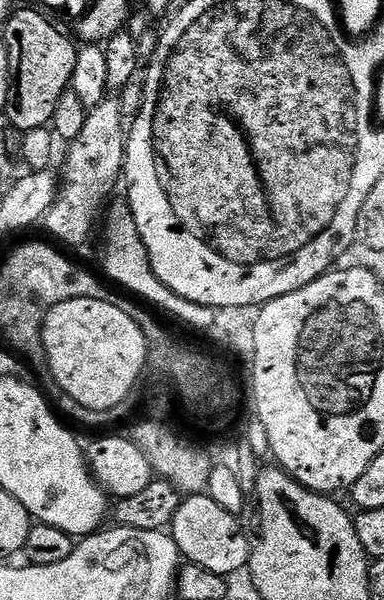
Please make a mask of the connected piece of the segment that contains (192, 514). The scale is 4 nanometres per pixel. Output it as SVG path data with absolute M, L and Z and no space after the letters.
M207 494L189 496L177 508L170 527L170 535L179 553L191 564L203 566L214 574L229 577L249 565L250 543L247 533L238 524L239 519L218 506Z

